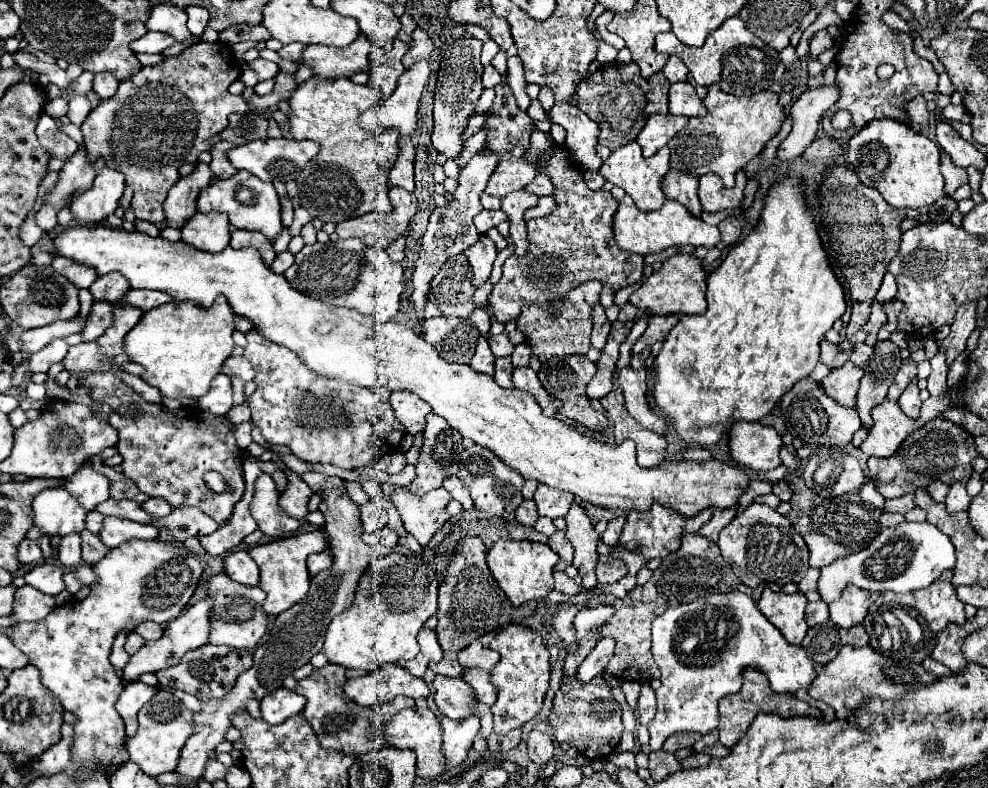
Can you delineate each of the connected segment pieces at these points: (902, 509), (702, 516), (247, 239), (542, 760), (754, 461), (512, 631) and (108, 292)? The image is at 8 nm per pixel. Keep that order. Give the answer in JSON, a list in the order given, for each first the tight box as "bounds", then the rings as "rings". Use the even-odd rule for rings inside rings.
[{"bounds":[886,493,916,515],"rings":[[[908,493],[908,495],[902,495],[902,497],[898,497],[898,499],[888,499],[886,501],[886,511],[890,511],[890,513],[900,513],[900,515],[906,515],[910,509],[914,509],[916,505],[914,505],[914,497],[912,497],[912,493]]]},{"bounds":[620,501,712,559],"rings":[[[656,501],[646,511],[630,511],[628,513],[626,523],[624,523],[624,531],[622,531],[622,537],[620,537],[620,543],[632,553],[642,553],[646,559],[654,559],[654,557],[662,559],[662,557],[666,557],[668,553],[672,553],[672,551],[676,551],[680,547],[680,541],[682,541],[684,533],[698,533],[700,527],[710,517],[712,517],[710,509],[702,509],[694,517],[684,517],[684,515],[680,515],[680,513],[672,511],[670,507],[664,507],[664,505],[660,505]]]},{"bounds":[230,231,276,265],"rings":[[[232,231],[230,247],[234,247],[234,249],[256,247],[266,265],[272,265],[272,261],[276,259],[276,251],[274,251],[272,243],[262,233],[256,233],[256,231]]]},{"bounds":[528,731,554,765],"rings":[[[530,731],[528,735],[528,755],[536,765],[546,765],[552,759],[554,741],[550,735],[540,731]]]},{"bounds":[730,421,780,471],"rings":[[[738,421],[730,427],[730,455],[734,463],[752,471],[776,469],[780,461],[780,435],[766,425]]]},{"bounds":[490,625,550,735],"rings":[[[508,625],[494,637],[490,647],[500,653],[500,661],[490,671],[490,679],[498,691],[496,703],[492,705],[494,733],[506,735],[508,731],[528,723],[540,711],[550,681],[550,653],[544,647],[542,637],[524,625]]]},{"bounds":[90,273,130,303],"rings":[[[118,273],[100,275],[90,285],[90,293],[94,295],[94,299],[102,299],[108,303],[122,299],[128,291],[130,291],[130,283],[126,283],[126,279],[122,279],[122,275],[118,275]]]}]

